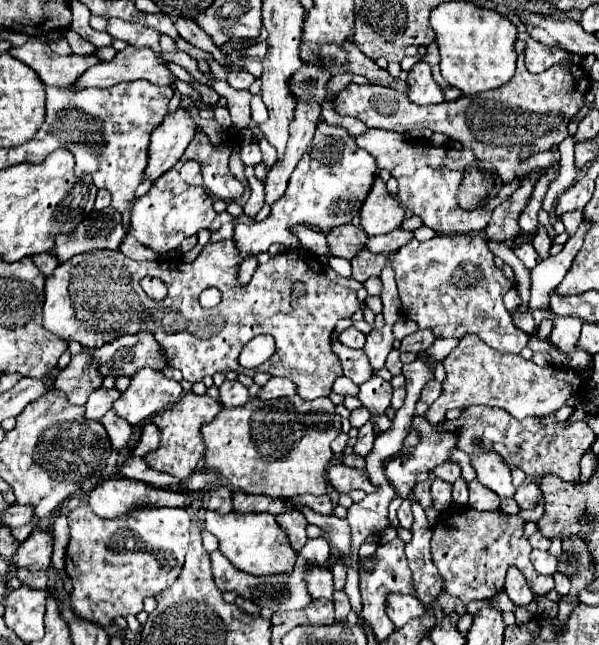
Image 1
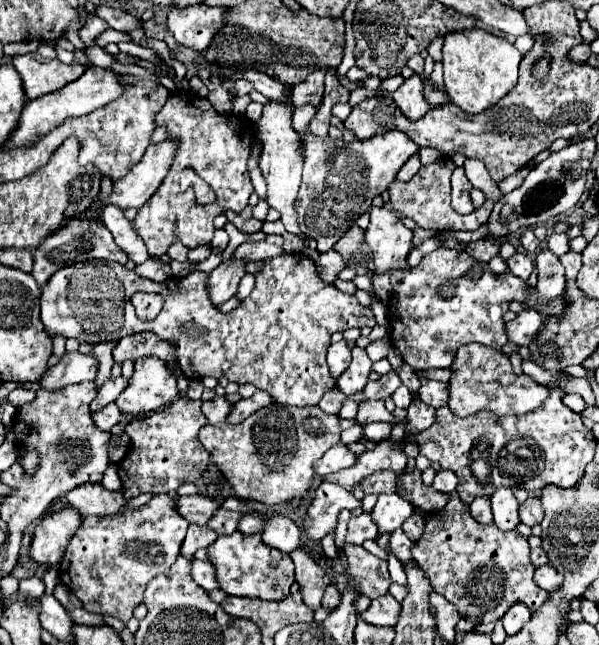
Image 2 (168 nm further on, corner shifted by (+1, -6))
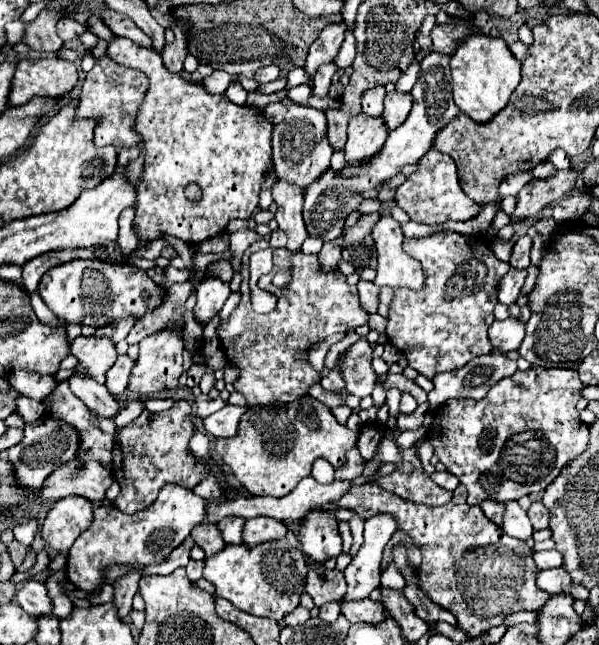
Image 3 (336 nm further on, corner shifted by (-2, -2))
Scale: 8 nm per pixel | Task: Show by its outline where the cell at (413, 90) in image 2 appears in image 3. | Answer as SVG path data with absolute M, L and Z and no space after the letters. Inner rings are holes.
M399 90L387 92L385 110L383 110L381 116L383 116L389 130L393 130L393 128L397 128L405 122L405 118L411 112L411 104L413 104L411 92L399 92Z

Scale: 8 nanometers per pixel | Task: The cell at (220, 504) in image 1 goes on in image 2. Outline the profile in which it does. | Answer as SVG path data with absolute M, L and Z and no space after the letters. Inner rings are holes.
M190 524L188 528L188 534L184 538L184 544L180 548L180 554L188 560L194 558L194 552L198 548L206 548L210 546L214 540L216 540L216 532L210 532L210 528L204 528L204 526L198 526L198 524Z

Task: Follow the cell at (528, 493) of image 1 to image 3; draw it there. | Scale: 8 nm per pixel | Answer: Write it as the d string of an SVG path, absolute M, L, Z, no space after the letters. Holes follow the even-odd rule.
M533 502L531 508L527 510L529 520L535 530L543 530L549 526L549 510L543 506L543 502Z

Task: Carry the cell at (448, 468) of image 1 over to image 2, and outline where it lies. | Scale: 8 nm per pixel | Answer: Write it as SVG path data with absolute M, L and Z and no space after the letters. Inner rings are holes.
M440 470L440 472L436 474L436 478L434 478L432 488L440 490L440 492L444 492L444 494L450 494L450 492L454 492L454 490L456 490L456 484L458 484L458 480L456 480L454 472Z

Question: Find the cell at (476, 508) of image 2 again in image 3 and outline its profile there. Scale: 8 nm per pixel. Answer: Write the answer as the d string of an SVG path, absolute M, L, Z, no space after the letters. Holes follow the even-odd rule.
M485 500L485 504L479 504L481 506L481 510L485 512L485 516L491 520L491 522L495 522L497 526L501 524L501 518L503 518L503 504L497 504L497 500Z

